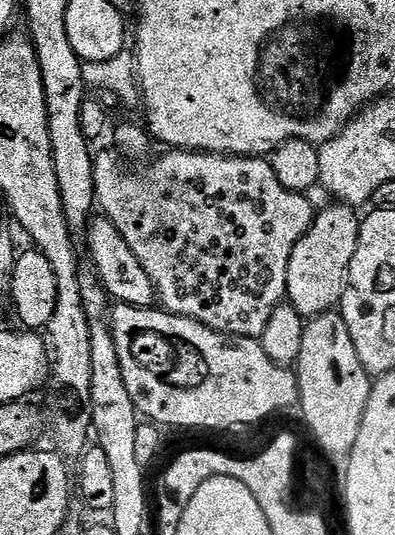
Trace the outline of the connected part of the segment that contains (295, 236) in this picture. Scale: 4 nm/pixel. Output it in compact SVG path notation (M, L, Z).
M179 149L169 150L168 155L156 159L147 167L146 164L129 161L122 157L119 150L104 151L92 160L94 165L94 189L96 190L96 201L103 218L109 219L126 237L126 245L134 252L134 257L146 269L146 277L156 286L156 298L159 306L171 315L190 317L202 325L206 325L215 331L221 331L224 335L237 335L247 339L259 339L260 334L266 329L266 321L285 302L288 290L286 289L286 273L290 269L290 253L294 253L294 245L302 241L302 237L310 229L314 218L312 203L307 194L291 191L274 177L274 169L271 162L264 157L245 157L242 155L214 155L207 151L181 151Z

